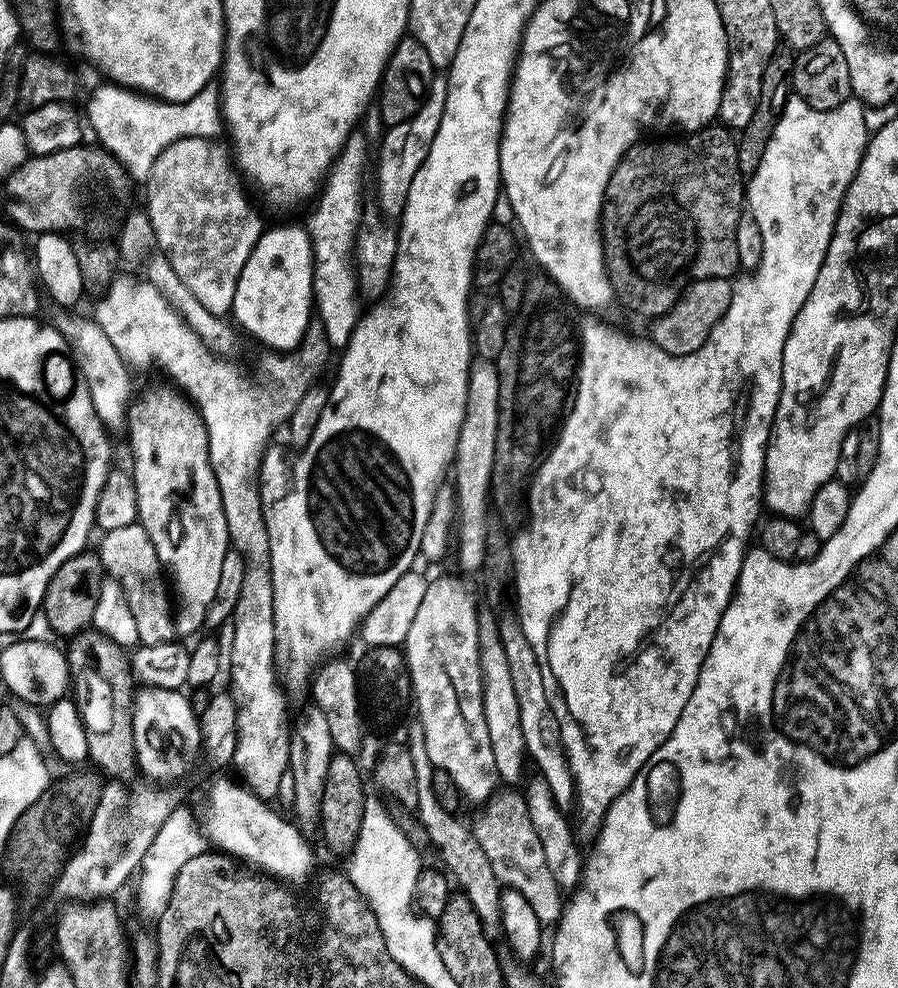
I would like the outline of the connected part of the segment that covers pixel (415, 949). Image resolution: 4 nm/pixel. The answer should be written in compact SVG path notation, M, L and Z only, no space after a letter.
M372 794L364 798L364 817L350 863L346 875L374 910L392 957L408 969L412 956L438 954L436 925L429 917L419 915L412 902L414 882L422 867L420 856L407 834L388 817L383 802Z

